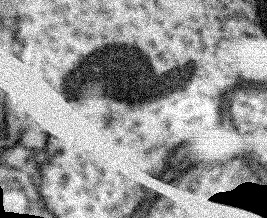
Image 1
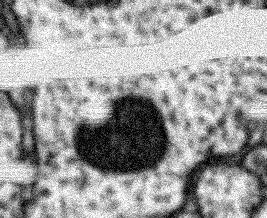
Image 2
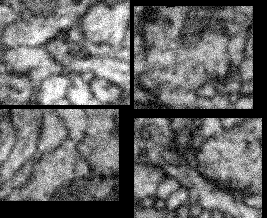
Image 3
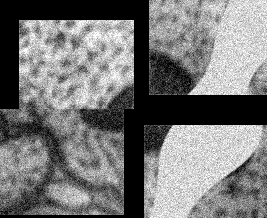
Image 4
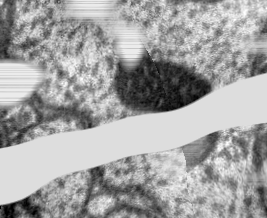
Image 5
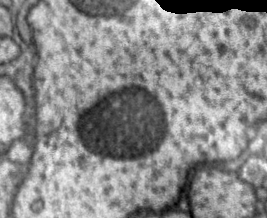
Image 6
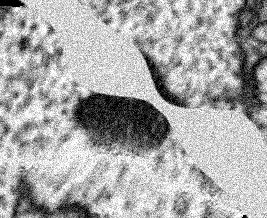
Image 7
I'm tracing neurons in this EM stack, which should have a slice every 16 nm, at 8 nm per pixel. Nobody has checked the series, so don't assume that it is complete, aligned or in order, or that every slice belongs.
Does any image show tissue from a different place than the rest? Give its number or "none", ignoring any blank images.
3

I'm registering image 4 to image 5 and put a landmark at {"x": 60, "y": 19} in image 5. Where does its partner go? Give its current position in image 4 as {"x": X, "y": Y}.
{"x": 50, "y": 62}

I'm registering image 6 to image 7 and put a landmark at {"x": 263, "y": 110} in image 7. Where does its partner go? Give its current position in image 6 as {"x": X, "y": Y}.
{"x": 18, "y": 146}

